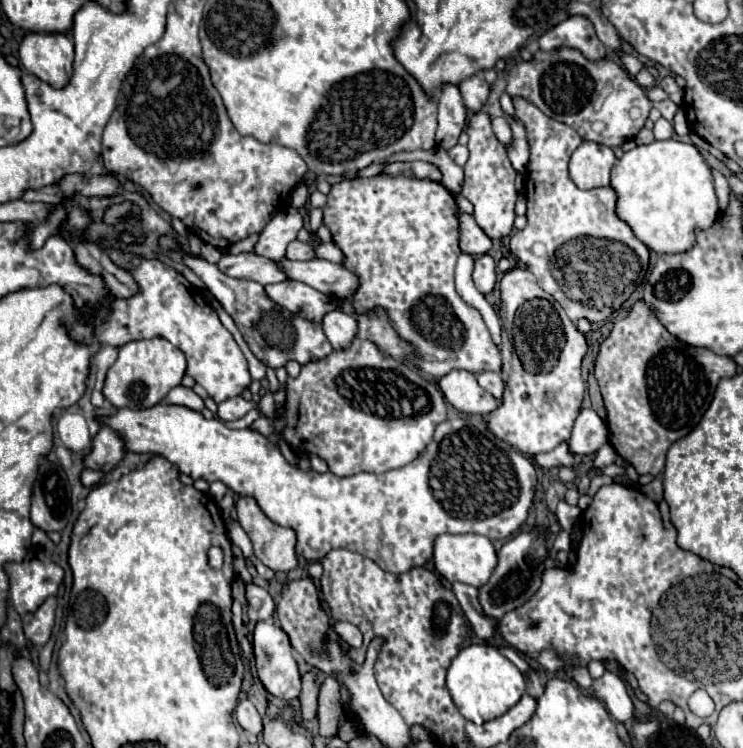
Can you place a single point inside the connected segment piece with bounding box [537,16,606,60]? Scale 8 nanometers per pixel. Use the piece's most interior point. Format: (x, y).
(576, 32)

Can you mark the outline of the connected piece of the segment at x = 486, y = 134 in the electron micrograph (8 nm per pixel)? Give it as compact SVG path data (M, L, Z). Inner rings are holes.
M483 112L475 114L467 124L469 134L469 160L465 164L465 184L458 196L463 196L475 206L475 220L491 238L503 238L511 232L513 220L515 220L515 200L517 200L517 188L515 188L515 170L505 154L503 144L497 140L497 136L491 130L491 118Z

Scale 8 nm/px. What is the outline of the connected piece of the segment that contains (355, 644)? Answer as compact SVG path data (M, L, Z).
M335 622L335 632L351 646L351 648L359 648L363 644L363 636L359 632L359 628L355 628L353 624L347 624L347 622Z

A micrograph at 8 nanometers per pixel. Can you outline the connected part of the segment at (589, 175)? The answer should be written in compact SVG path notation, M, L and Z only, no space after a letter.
M583 142L571 156L569 174L581 190L609 186L609 174L615 164L615 154L609 146Z

